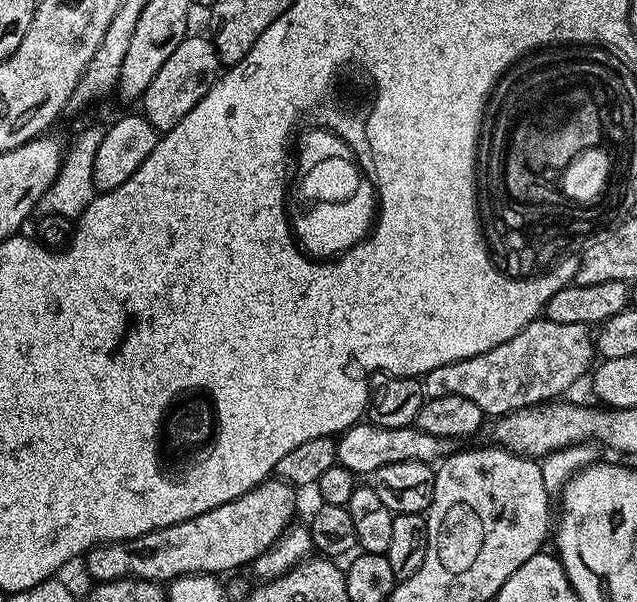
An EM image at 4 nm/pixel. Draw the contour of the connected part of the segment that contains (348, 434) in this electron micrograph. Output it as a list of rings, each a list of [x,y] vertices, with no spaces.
[[[368,423],[352,425],[340,434],[337,442],[337,464],[349,468],[353,474],[372,475],[379,467],[387,467],[391,463],[404,461],[423,461],[437,463],[450,452],[450,442],[441,440],[435,435],[427,435],[427,431],[413,425],[407,427],[379,427]]]

